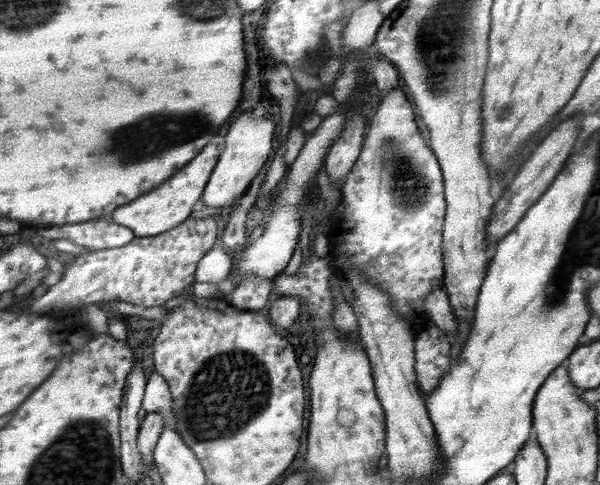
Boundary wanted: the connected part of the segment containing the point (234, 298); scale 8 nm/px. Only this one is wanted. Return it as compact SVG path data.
M250 274L240 282L236 282L236 289L229 296L225 296L225 299L243 311L265 310L269 306L269 294L273 288L271 283L272 280L269 278Z

